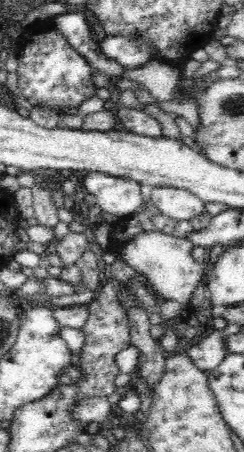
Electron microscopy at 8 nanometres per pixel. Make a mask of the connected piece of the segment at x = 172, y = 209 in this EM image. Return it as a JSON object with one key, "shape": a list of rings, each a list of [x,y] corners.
{"shape":[[[153,186],[146,188],[145,194],[153,205],[173,220],[189,220],[205,211],[206,202],[191,191],[169,186]]]}

